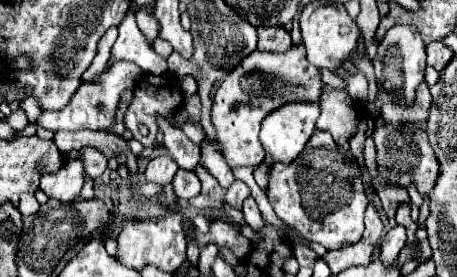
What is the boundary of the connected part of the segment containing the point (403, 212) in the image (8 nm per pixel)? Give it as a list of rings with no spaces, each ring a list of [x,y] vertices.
[[[411,202],[401,204],[401,206],[397,208],[397,216],[395,216],[395,220],[407,228],[407,242],[409,242],[409,244],[415,242],[413,238],[415,238],[415,230],[417,230],[417,224],[411,220],[411,206],[413,206]]]

